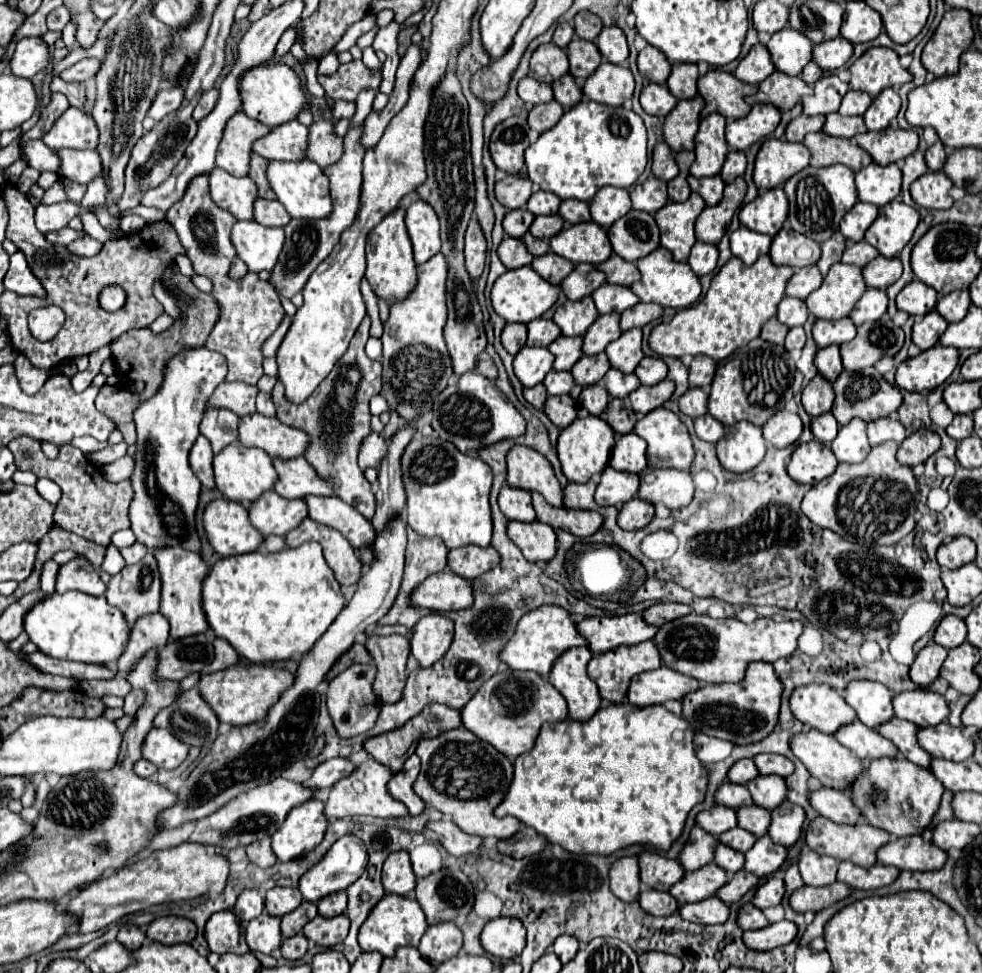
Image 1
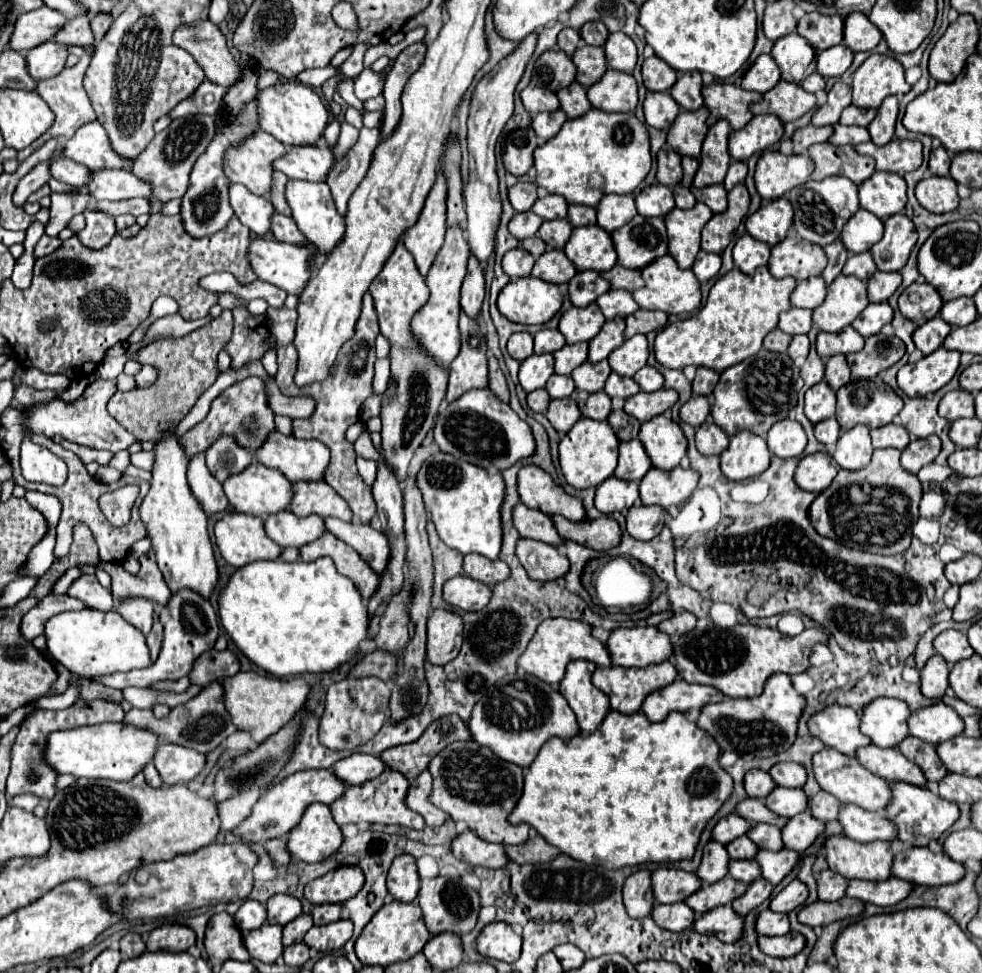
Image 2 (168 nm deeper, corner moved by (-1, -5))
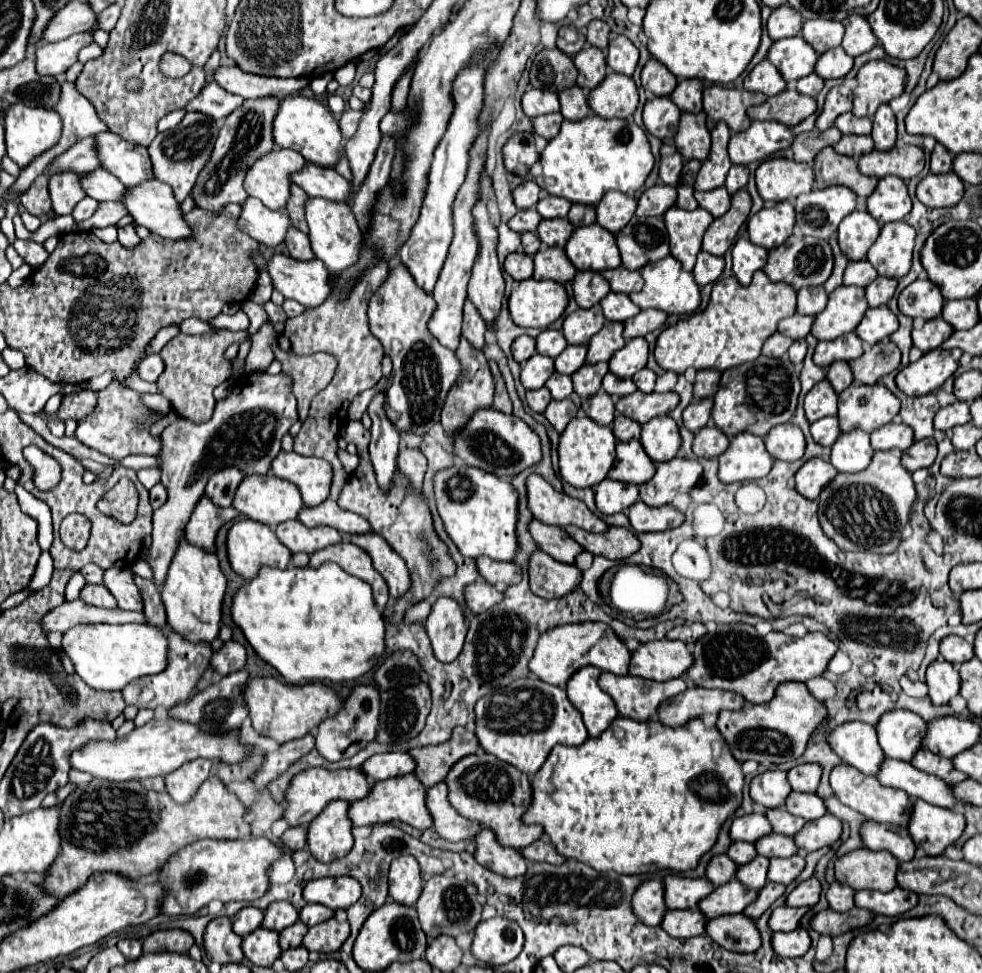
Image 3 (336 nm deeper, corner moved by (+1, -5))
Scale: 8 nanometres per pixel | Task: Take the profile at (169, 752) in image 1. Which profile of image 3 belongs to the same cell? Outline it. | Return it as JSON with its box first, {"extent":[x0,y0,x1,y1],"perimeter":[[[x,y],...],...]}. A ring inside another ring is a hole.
{"extent":[165,759,211,803],"perimeter":[[[195,759],[193,763],[185,763],[185,767],[173,771],[173,775],[165,777],[167,793],[177,803],[189,803],[201,783],[209,777],[211,761],[209,759]]]}

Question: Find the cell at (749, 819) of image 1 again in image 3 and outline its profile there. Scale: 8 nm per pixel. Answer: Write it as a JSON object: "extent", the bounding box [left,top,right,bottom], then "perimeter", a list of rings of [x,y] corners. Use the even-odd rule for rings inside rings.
{"extent":[757,833,799,857],"perimeter":[[[769,833],[765,837],[761,837],[757,843],[757,853],[763,857],[789,857],[795,855],[799,851],[799,847],[795,845],[793,839],[785,839],[785,835],[777,835],[777,833]]]}

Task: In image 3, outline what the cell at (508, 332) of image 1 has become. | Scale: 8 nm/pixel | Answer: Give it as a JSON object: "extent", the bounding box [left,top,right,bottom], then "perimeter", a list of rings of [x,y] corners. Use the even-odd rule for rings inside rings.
{"extent":[513,335,535,363],"perimeter":[[[521,335],[513,341],[513,357],[523,363],[535,353],[535,339],[529,335]]]}

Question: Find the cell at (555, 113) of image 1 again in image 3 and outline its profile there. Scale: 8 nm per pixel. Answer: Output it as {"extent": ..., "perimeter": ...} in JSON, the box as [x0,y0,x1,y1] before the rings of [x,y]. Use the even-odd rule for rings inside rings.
{"extent":[533,113,563,141],"perimeter":[[[561,113],[539,115],[539,117],[533,119],[533,127],[535,127],[535,133],[537,133],[537,135],[545,137],[547,141],[551,141],[551,139],[559,133],[561,121],[563,121],[563,115],[561,115]]]}

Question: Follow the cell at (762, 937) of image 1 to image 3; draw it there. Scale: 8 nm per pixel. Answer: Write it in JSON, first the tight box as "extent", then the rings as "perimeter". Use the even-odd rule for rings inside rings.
{"extent":[773,927,811,957],"perimeter":[[[801,927],[789,933],[775,933],[773,949],[777,949],[777,953],[785,957],[801,957],[811,947],[811,937],[809,937],[809,945],[807,945],[807,937],[809,937],[807,929],[801,929]]]}

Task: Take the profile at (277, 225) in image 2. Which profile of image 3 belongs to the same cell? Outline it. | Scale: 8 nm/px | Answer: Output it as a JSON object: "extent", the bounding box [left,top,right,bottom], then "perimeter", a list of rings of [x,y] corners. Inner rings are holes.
{"extent":[285,227,315,261],"perimeter":[[[295,227],[289,229],[285,245],[287,245],[289,255],[293,259],[299,259],[299,261],[311,261],[311,259],[315,259],[313,251],[311,251],[311,245],[309,245],[309,237],[305,233],[301,233],[299,229],[295,229]]]}

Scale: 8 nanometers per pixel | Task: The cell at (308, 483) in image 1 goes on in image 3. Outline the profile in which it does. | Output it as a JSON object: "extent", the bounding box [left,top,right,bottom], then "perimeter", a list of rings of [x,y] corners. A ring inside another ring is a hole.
{"extent":[299,499,371,535],"perimeter":[[[327,499],[325,503],[321,503],[321,507],[303,507],[299,521],[307,527],[327,525],[337,529],[343,535],[365,535],[371,531],[371,525],[367,519],[341,509],[333,499]]]}

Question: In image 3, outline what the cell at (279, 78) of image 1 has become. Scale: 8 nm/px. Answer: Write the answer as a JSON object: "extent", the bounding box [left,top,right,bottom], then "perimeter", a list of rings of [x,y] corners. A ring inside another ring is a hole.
{"extent":[273,95,345,167],"perimeter":[[[295,95],[281,101],[277,119],[273,123],[273,135],[277,147],[293,149],[301,153],[309,163],[315,163],[319,167],[335,167],[345,155],[345,139],[341,135],[339,121],[319,101],[303,95]]]}

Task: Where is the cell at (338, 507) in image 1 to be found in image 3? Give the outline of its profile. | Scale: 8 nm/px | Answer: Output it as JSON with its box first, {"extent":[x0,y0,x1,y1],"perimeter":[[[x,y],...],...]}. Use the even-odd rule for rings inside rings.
{"extent":[351,533,411,601],"perimeter":[[[369,533],[369,535],[361,535],[361,537],[355,535],[355,537],[351,537],[351,541],[371,555],[373,567],[385,577],[385,581],[389,585],[391,601],[401,599],[411,589],[411,577],[409,577],[405,561],[385,543],[385,539],[381,539],[375,533]]]}

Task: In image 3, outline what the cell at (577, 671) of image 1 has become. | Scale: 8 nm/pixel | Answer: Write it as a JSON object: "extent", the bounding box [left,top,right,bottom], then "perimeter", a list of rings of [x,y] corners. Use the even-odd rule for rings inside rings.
{"extent":[567,667,617,737],"perimeter":[[[583,667],[567,683],[567,695],[581,711],[583,723],[591,737],[601,735],[617,717],[615,701],[597,685],[599,675],[601,671],[597,671],[595,667]]]}

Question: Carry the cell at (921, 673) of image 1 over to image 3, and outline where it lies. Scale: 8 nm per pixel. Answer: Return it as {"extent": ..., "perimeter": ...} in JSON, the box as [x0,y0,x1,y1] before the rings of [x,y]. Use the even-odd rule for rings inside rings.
{"extent":[927,657,961,705],"perimeter":[[[943,657],[935,659],[927,669],[927,687],[933,705],[947,705],[961,689],[955,665],[947,663]]]}

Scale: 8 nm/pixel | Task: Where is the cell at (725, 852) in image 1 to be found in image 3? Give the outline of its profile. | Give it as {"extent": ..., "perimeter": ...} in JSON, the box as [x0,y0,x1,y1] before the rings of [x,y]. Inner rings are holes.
{"extent":[737,857,769,889],"perimeter":[[[757,857],[747,865],[739,865],[737,869],[737,879],[749,887],[749,889],[761,889],[767,883],[767,869],[769,869],[769,859],[767,857]]]}

